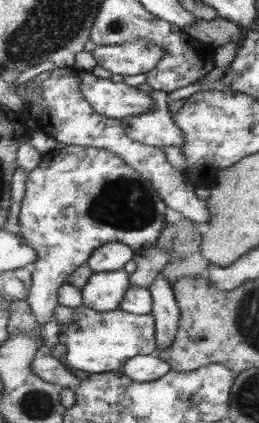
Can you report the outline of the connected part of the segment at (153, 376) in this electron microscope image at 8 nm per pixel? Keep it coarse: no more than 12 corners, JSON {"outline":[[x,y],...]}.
{"outline":[[157,354],[139,355],[123,366],[137,382],[153,382],[171,372]]}

